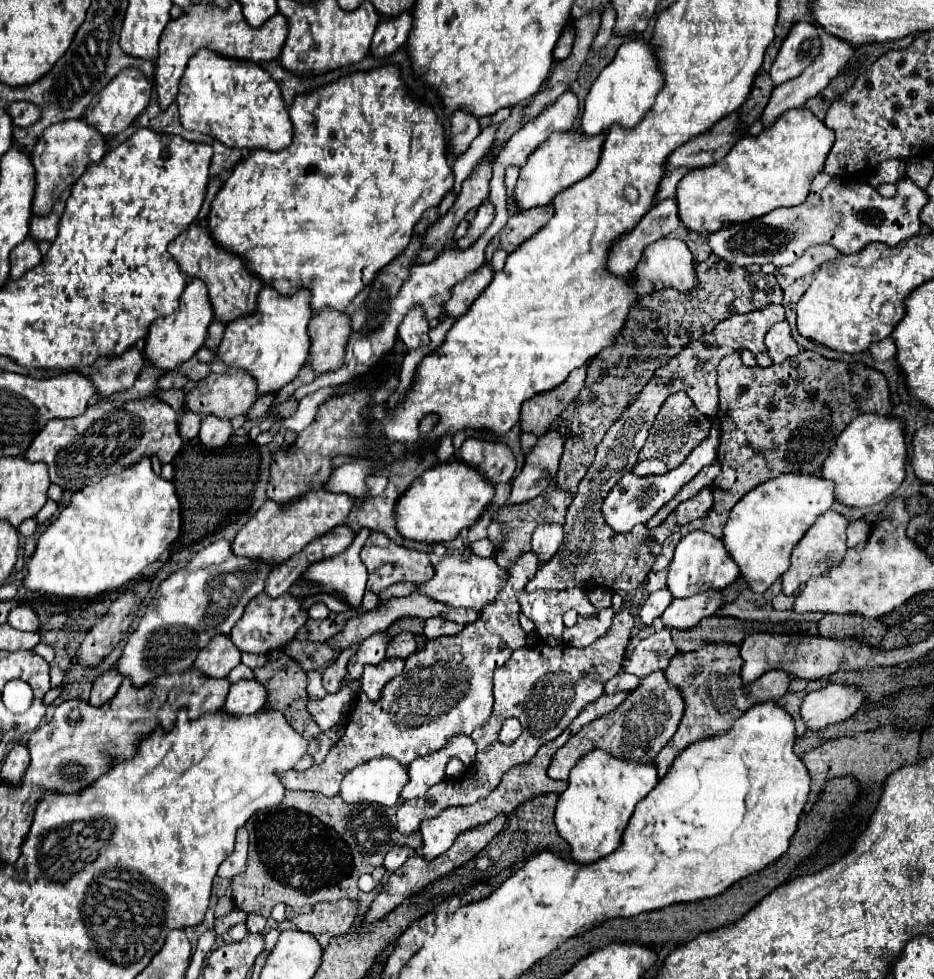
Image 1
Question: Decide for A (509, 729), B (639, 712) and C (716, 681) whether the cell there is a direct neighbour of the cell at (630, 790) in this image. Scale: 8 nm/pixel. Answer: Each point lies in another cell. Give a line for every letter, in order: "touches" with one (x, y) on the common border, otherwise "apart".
A: apart
B: touches (611, 755)
C: touches (656, 770)

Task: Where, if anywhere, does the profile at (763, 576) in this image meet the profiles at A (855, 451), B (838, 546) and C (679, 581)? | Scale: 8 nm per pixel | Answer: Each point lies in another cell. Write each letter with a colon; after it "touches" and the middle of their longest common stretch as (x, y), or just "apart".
A: touches (833, 485)
B: touches (801, 538)
C: touches (730, 556)

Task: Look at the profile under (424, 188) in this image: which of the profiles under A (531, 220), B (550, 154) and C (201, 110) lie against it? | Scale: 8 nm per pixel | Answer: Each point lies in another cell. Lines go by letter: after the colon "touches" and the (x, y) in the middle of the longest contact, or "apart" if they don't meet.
A: apart
B: apart
C: touches (290, 141)

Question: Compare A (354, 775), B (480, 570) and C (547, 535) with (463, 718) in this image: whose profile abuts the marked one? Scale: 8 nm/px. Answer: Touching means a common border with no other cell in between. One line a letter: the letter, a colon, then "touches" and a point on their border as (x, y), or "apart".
A: touches (368, 761)
B: touches (505, 582)
C: touches (536, 556)

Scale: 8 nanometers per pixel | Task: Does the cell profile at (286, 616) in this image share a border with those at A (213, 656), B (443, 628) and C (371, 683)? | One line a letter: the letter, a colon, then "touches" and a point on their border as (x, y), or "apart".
A: touches (233, 644)
B: apart
C: apart

